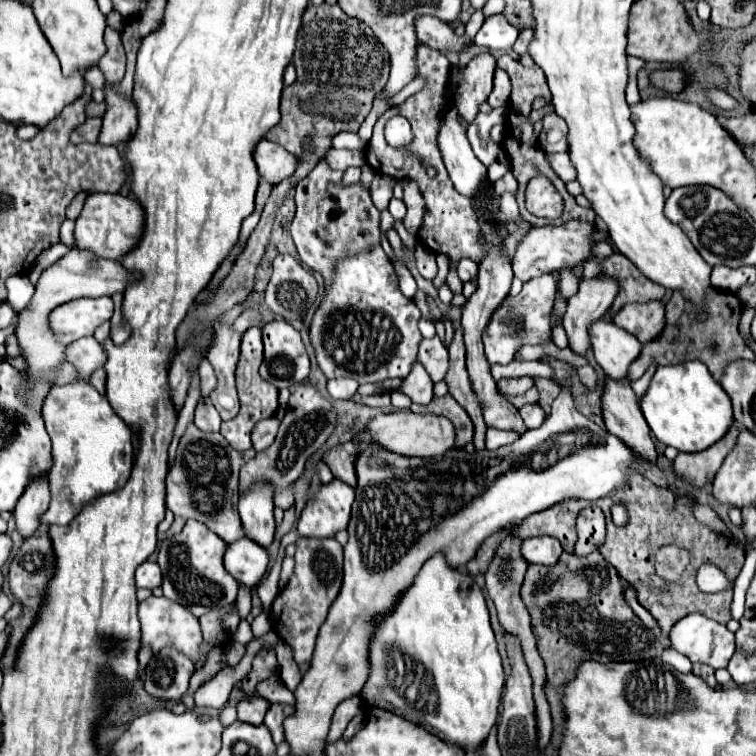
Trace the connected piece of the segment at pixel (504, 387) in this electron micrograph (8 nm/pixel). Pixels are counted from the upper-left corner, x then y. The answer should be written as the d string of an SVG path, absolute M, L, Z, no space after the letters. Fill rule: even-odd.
M511 377L511 379L501 379L497 385L499 385L499 391L505 395L523 395L525 391L533 387L533 379L531 377Z

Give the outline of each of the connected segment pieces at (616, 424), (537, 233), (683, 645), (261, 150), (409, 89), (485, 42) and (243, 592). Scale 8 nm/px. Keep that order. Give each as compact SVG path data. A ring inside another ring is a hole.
M605 377L601 409L607 431L625 439L629 447L653 463L657 459L657 451L651 441L649 425L645 423L637 403L639 399L627 379L615 381L611 377Z
M579 219L565 221L563 225L533 227L529 235L525 235L525 239L519 243L517 253L511 261L515 277L519 277L521 281L529 281L543 273L561 271L565 267L575 267L583 263L593 253L593 247L595 247L593 233L595 233L595 227L589 221L579 221Z
M701 613L681 617L673 625L669 639L673 649L689 657L691 663L707 663L713 669L727 667L735 653L735 635Z
M267 139L257 143L257 149L253 155L255 155L259 175L267 179L271 185L277 185L281 179L289 177L297 165L295 155L291 155L281 145Z
M419 76L413 81L411 81L408 85L406 85L395 97L393 97L391 106L396 107L403 103L408 97L415 94L419 90L421 90L426 84L425 78Z
M503 15L487 17L479 33L473 37L473 45L483 45L487 49L513 49L519 31L509 25Z
M241 585L239 587L239 595L237 595L237 601L235 601L239 613L241 613L241 619L245 619L251 611L251 587L247 585Z

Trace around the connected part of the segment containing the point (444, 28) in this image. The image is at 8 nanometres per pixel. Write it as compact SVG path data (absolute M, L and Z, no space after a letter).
M421 15L415 19L415 33L421 43L437 51L465 51L471 47L471 39L457 37L451 25L431 15Z

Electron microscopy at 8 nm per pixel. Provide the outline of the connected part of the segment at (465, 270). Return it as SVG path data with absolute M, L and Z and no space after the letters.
M461 259L457 263L457 275L461 281L471 281L473 277L477 277L477 263L473 263L471 259Z

